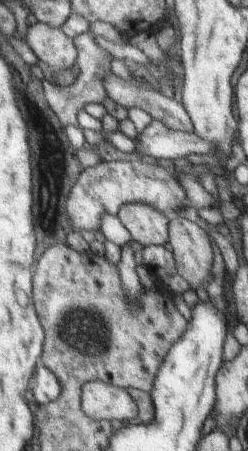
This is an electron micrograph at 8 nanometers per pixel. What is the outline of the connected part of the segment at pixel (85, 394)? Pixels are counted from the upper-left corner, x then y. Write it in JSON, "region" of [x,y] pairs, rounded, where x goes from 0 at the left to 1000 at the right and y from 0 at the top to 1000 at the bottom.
{"region":[[[359,845],[335,856],[323,905],[355,927],[512,936],[552,922],[552,900],[508,863],[411,847]]]}

